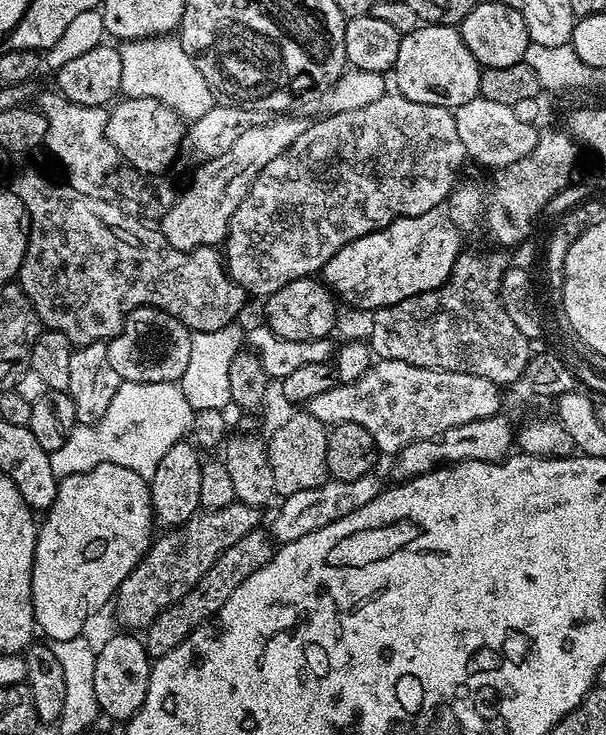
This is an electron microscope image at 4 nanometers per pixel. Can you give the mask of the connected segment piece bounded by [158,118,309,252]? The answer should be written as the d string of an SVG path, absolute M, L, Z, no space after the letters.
M272 118L263 124L255 124L246 134L240 135L234 146L226 150L218 158L203 163L200 173L192 180L192 188L173 201L172 207L163 213L158 231L174 246L179 252L193 252L195 248L211 248L219 245L228 235L228 227L234 218L234 210L242 206L246 194L254 186L258 174L282 150L286 150L308 129L309 121L292 118Z

